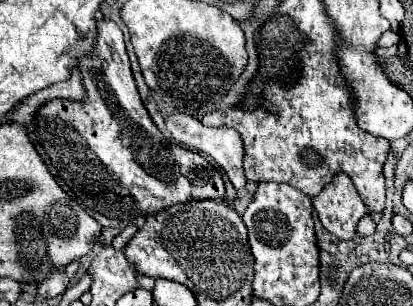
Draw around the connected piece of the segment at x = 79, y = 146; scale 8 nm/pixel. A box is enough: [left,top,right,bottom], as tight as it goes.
[36,20,226,220]

